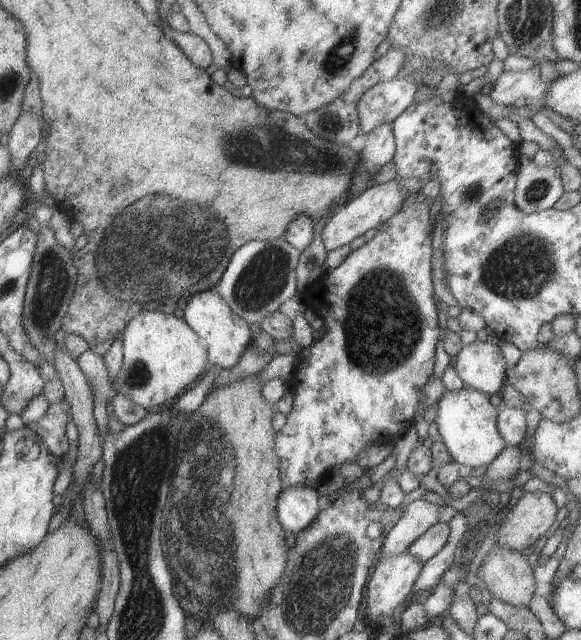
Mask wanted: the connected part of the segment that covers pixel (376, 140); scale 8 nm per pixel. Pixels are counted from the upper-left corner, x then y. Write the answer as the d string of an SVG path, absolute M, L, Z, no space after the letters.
M381 124L373 132L369 132L365 146L359 153L361 160L357 162L355 176L351 178L351 194L349 194L347 202L343 202L341 206L337 206L333 210L333 214L373 186L373 184L369 186L369 178L375 176L383 164L387 164L394 158L395 151L396 140L392 124Z

